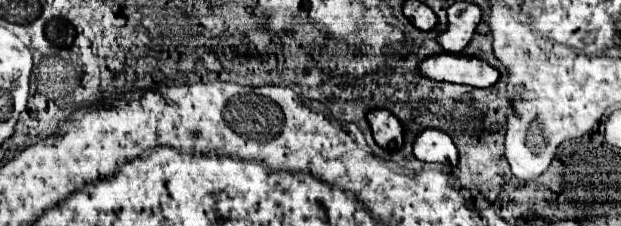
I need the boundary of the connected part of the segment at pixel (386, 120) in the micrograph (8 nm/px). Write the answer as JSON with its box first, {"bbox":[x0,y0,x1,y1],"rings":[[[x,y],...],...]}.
{"bbox":[368,109,404,149],"rings":[[[372,109],[368,111],[368,123],[372,129],[374,141],[382,149],[402,149],[404,143],[404,133],[402,133],[402,123],[386,109]]]}

